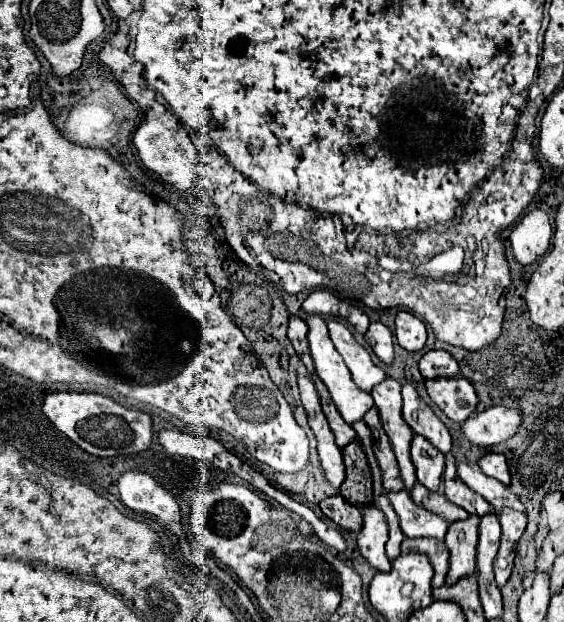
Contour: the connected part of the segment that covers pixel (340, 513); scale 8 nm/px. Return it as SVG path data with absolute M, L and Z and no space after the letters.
M342 495L328 497L320 503L320 509L326 517L330 517L334 523L338 523L346 531L360 531L362 529L362 513L358 507L350 505Z

